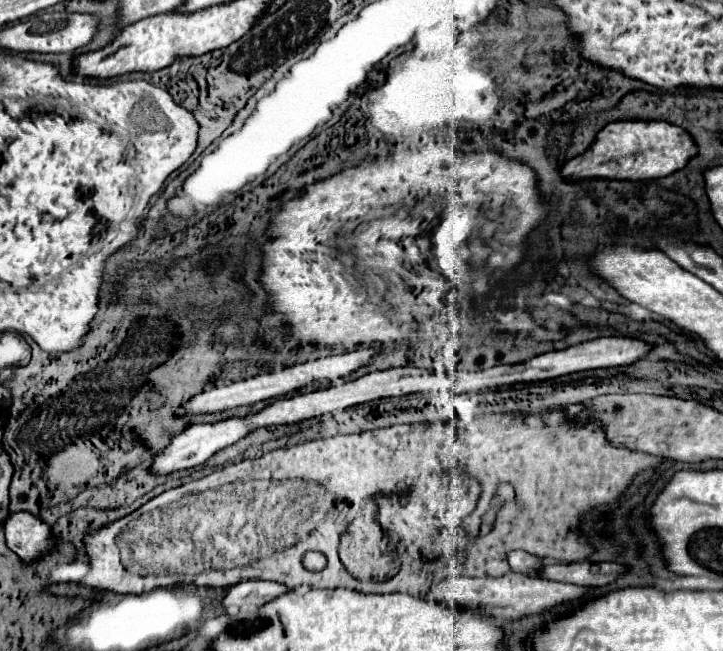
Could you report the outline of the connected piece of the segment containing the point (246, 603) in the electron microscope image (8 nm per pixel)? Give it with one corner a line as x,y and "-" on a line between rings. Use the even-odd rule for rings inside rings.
242,581
236,587
230,587
222,599
224,607
238,605
241,610
256,613
265,603
292,591
276,581

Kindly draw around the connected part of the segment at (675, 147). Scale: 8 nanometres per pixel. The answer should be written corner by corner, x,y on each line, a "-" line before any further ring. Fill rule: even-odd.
618,121
608,123
598,131
594,143
578,157
570,159
560,175
568,181
578,181
584,177
602,177
602,179
662,179
674,171
684,169
684,165
698,155
698,145
686,129
664,123
664,121

